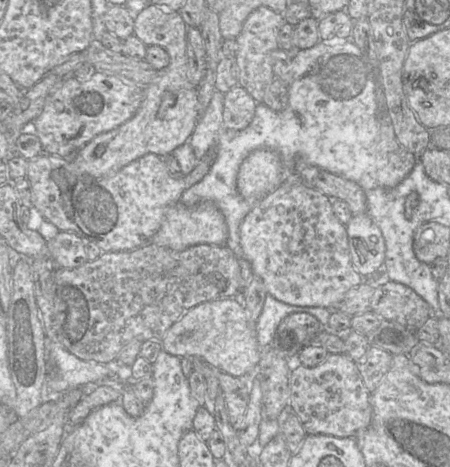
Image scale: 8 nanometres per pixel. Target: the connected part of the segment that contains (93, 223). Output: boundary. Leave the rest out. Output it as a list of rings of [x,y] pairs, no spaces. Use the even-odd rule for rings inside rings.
[[[212,147],[198,160],[191,173],[174,179],[164,158],[148,153],[103,177],[81,172],[71,158],[42,153],[28,160],[26,179],[31,185],[32,203],[42,216],[60,231],[71,232],[83,241],[96,243],[103,252],[132,250],[151,243],[167,209],[180,201],[182,193],[203,179],[216,158]]]

